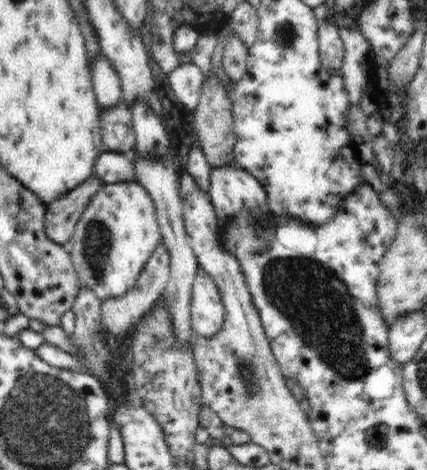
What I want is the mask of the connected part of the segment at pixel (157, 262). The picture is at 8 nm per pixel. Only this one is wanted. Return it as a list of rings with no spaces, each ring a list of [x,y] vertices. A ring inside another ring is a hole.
[[[159,243],[153,251],[152,258],[149,258],[145,269],[138,279],[136,288],[117,299],[108,299],[105,303],[101,302],[101,316],[105,333],[109,336],[123,336],[132,326],[138,324],[143,316],[155,306],[155,302],[163,296],[167,282],[170,278],[170,255],[169,249]]]

